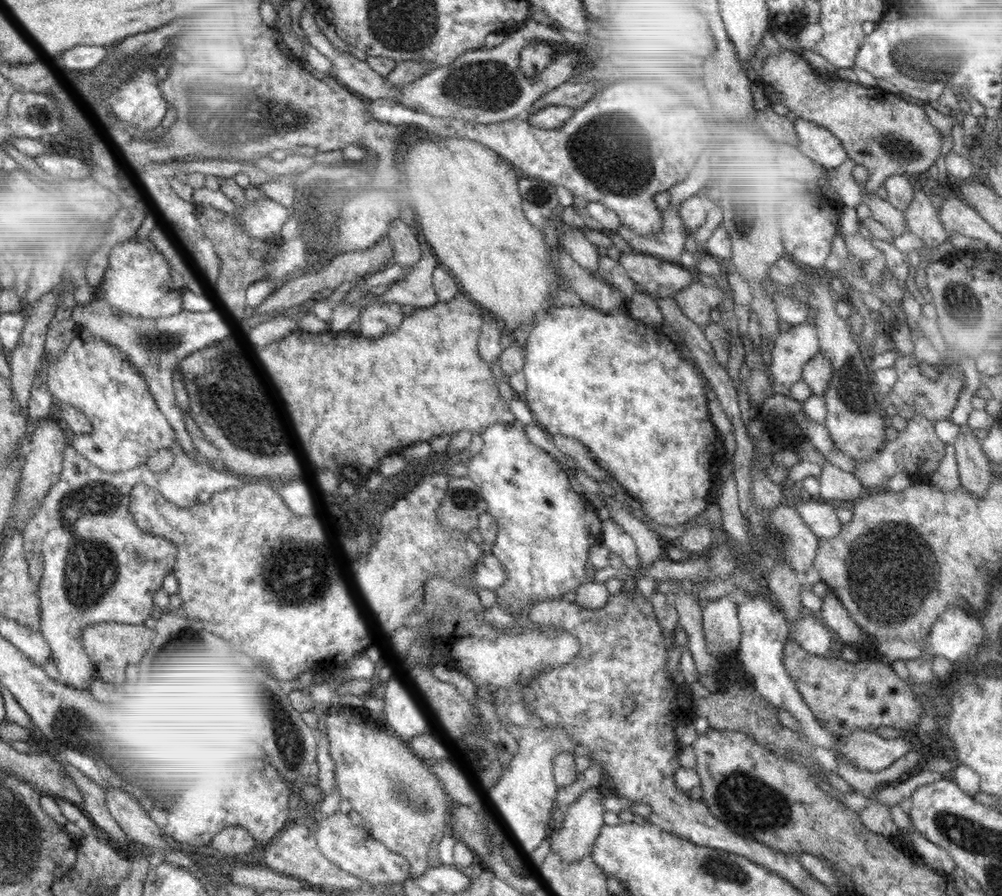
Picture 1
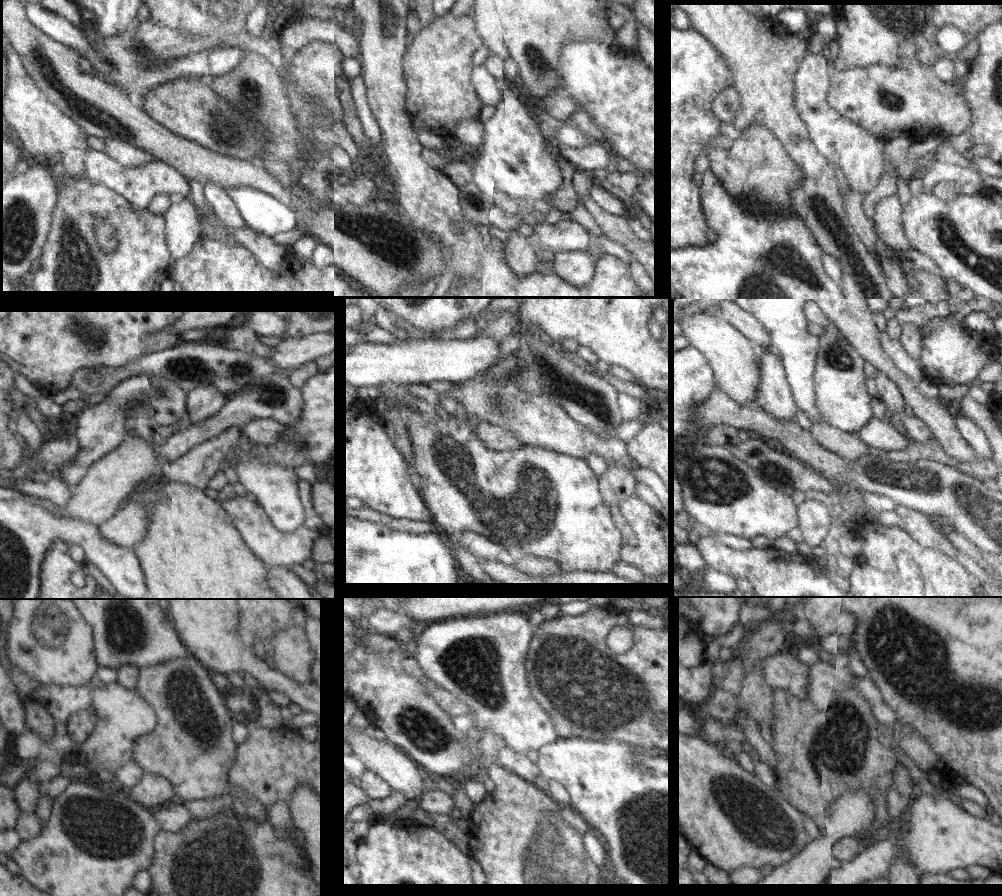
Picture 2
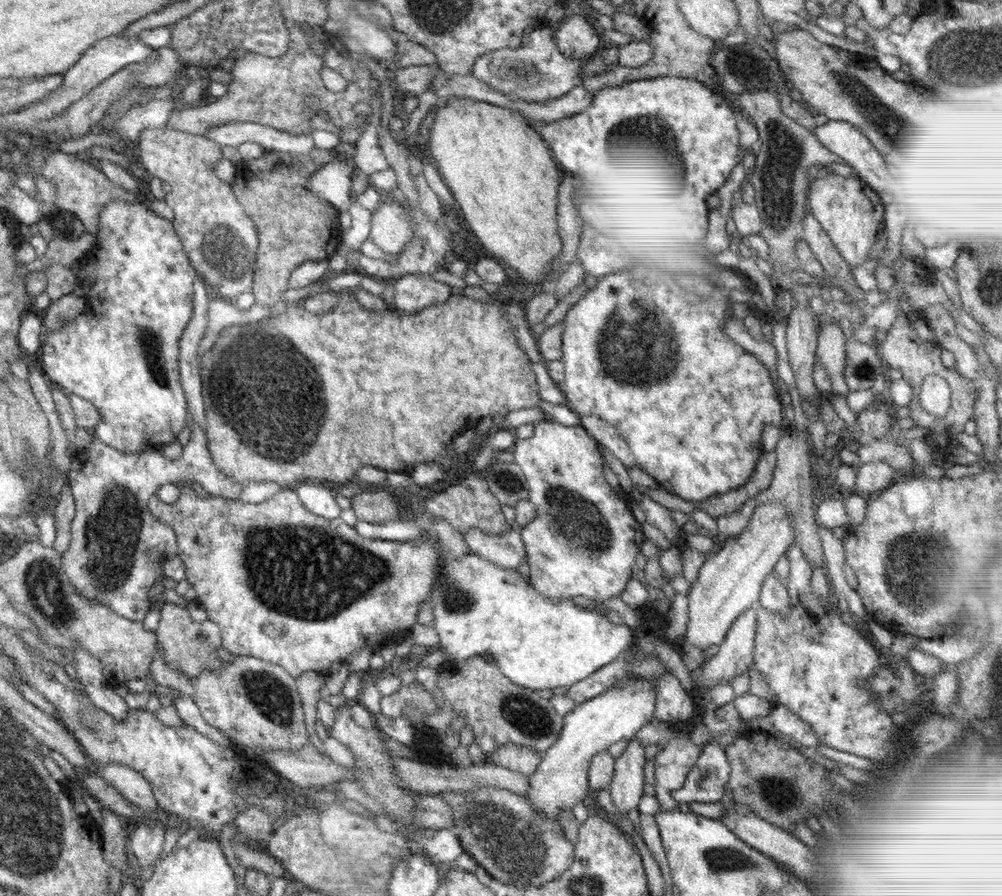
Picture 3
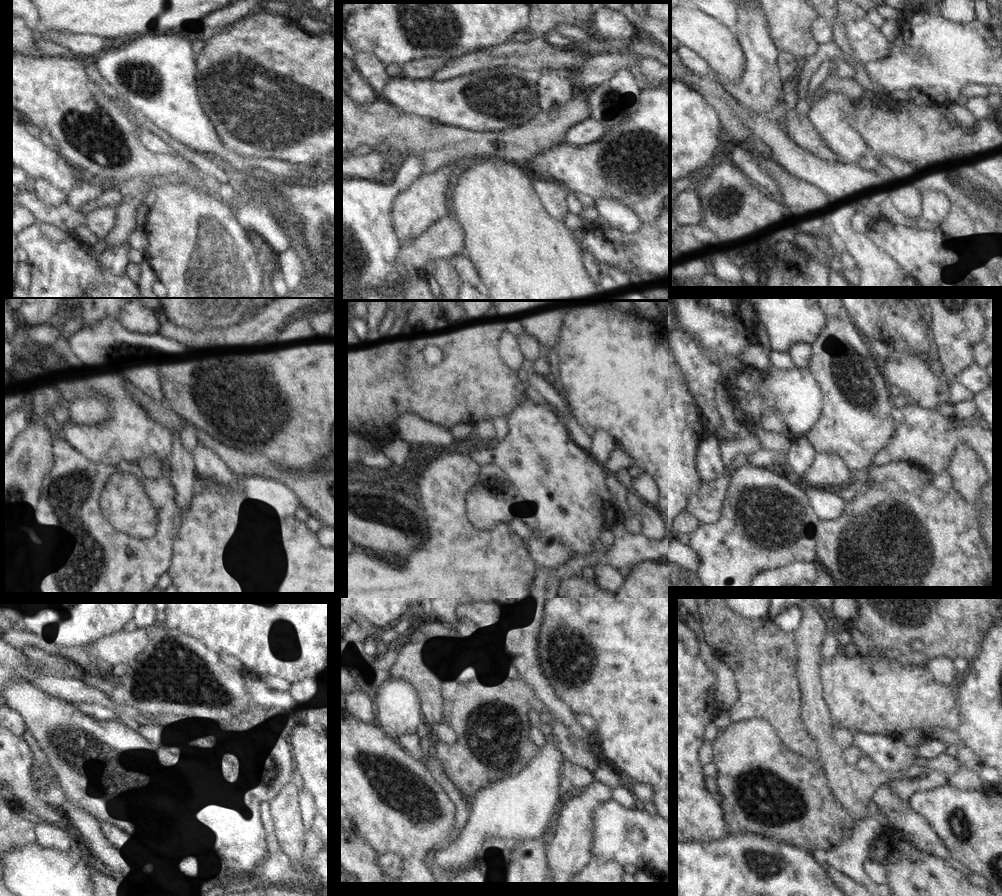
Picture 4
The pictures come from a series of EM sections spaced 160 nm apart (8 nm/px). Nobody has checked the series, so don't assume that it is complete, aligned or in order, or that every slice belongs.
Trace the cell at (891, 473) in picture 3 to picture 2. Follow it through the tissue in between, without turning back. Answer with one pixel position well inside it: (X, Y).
(153, 792)

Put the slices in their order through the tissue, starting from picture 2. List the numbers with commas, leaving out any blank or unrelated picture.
2, 4, 1, 3

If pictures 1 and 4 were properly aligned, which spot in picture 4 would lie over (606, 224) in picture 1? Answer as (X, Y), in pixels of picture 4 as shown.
(624, 238)

